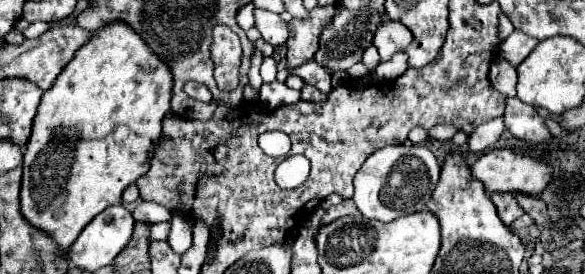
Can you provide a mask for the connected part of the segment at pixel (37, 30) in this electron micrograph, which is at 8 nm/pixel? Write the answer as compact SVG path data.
M62 20L62 22L56 22L56 24L46 24L46 22L34 22L30 28L26 28L24 30L24 36L26 38L38 38L38 36L42 36L44 32L48 32L50 28L54 28L54 26L62 26L62 24L68 24L68 22L72 22L72 24L76 24L76 20Z

